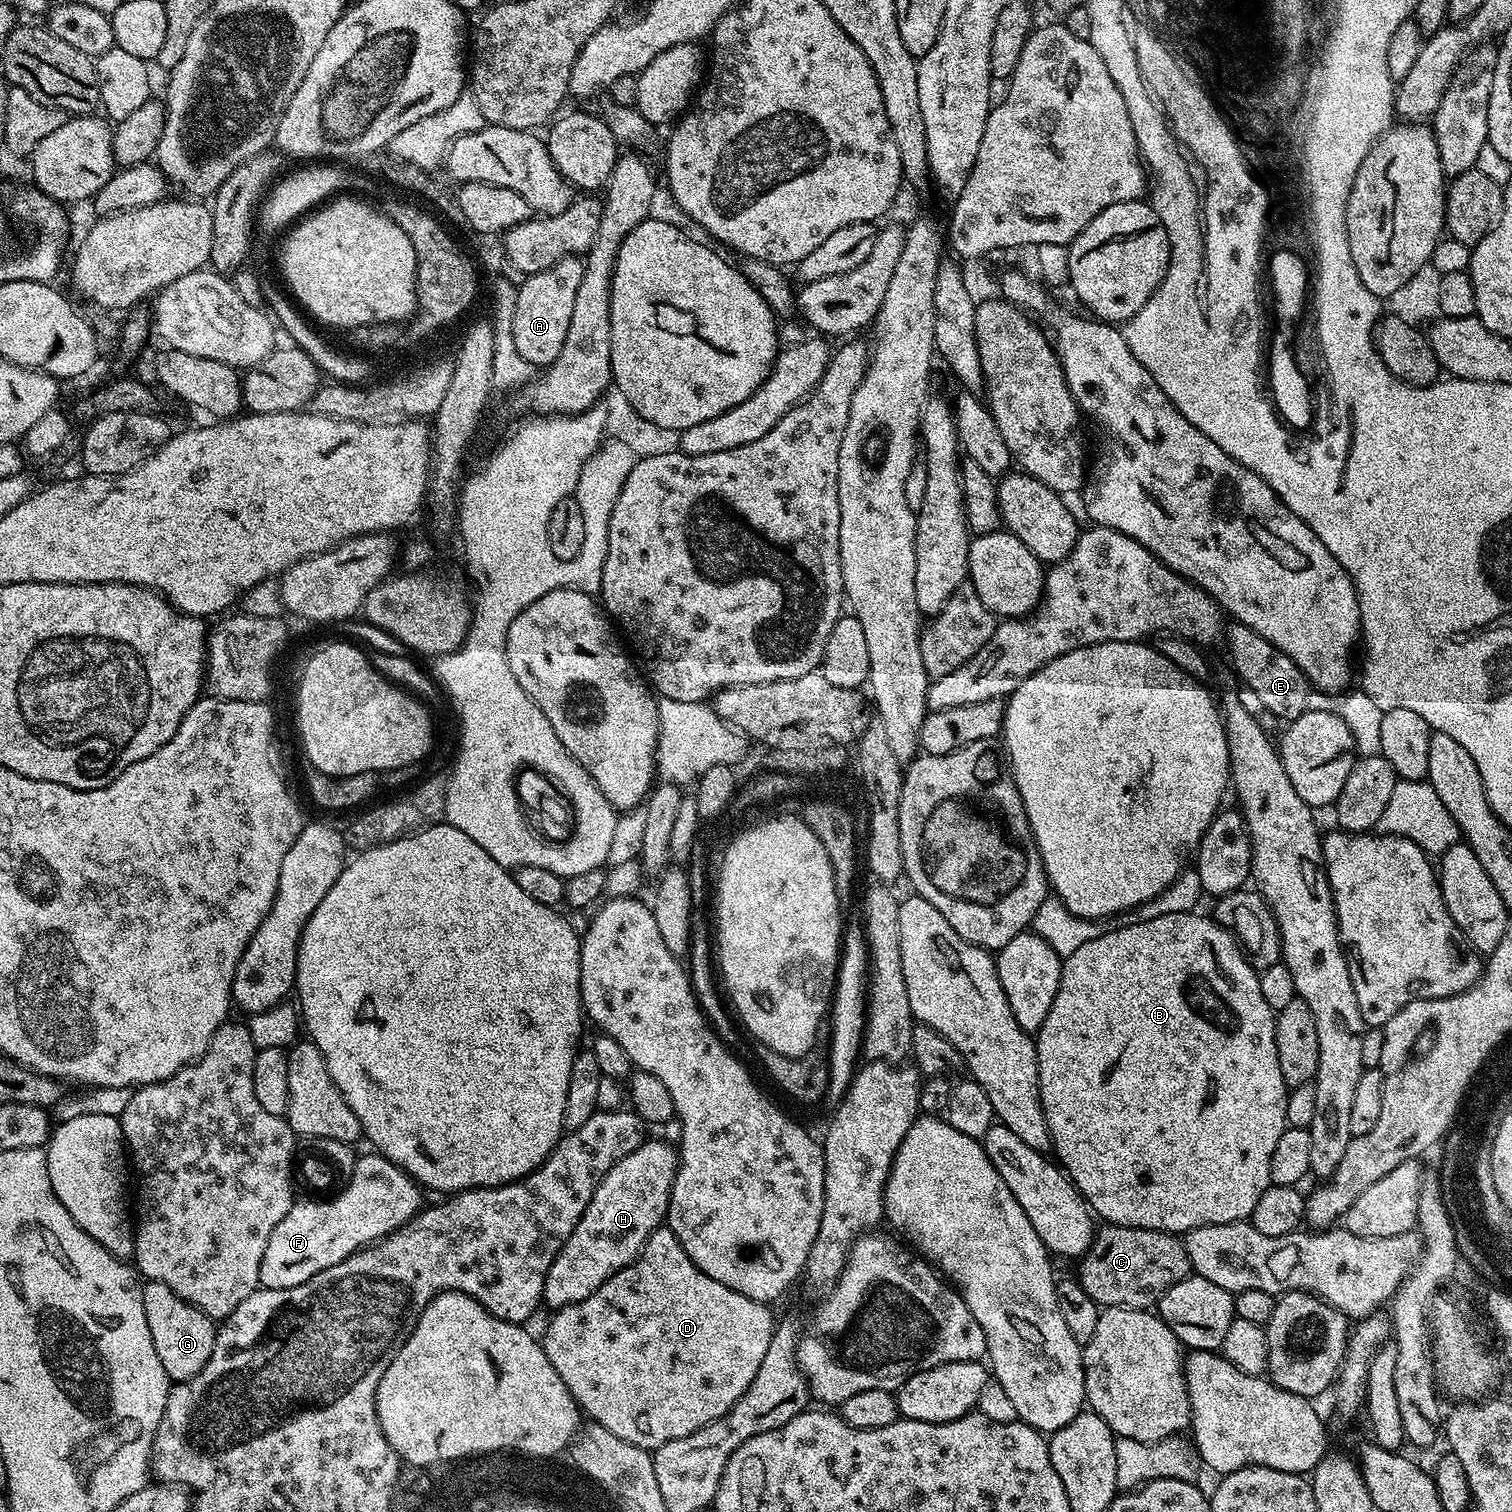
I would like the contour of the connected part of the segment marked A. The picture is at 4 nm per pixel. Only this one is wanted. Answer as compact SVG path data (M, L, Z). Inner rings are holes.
M567 256L554 266L527 277L525 283L519 285L511 305L512 329L514 346L518 346L518 354L522 354L526 362L533 366L547 366L554 362L554 358L558 358L562 342L566 342L566 334L570 330L570 318L574 314L574 297L578 295L583 273L584 260L576 256Z

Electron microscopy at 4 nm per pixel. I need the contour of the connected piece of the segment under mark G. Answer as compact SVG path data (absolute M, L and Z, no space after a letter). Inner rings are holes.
M147 1281L142 1287L142 1310L146 1310L146 1326L150 1326L150 1338L154 1338L154 1350L166 1370L169 1381L179 1382L194 1378L210 1354L214 1354L217 1325L202 1310L190 1302L178 1298L170 1286L162 1282Z

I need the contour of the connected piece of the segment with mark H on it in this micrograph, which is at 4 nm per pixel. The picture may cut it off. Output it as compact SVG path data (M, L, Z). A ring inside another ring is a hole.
M648 1138L604 1175L578 1226L574 1226L550 1266L543 1298L549 1309L564 1308L590 1298L602 1282L640 1255L653 1230L665 1223L677 1167L677 1149Z

